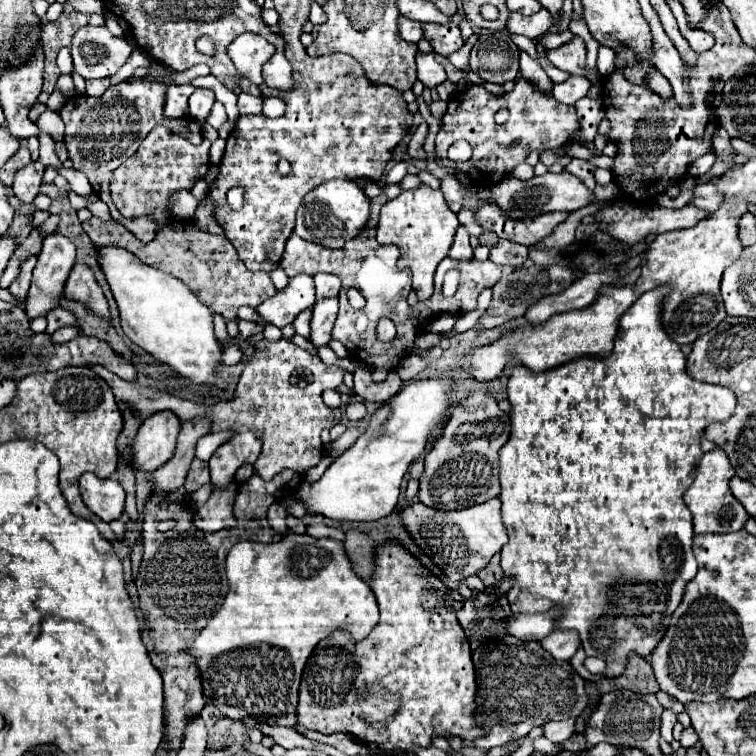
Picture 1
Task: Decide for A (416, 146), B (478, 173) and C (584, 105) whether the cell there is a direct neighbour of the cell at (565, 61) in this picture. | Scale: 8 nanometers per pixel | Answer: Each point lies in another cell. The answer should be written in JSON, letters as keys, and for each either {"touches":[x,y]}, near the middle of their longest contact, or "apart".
{"A":"apart","B":"apart","C":"apart"}

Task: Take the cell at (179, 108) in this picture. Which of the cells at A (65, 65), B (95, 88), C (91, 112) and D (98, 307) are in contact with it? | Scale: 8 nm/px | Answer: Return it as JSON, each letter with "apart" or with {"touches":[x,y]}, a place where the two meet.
{"A":"apart","B":"apart","C":{"touches":[162,109]},"D":"apart"}

